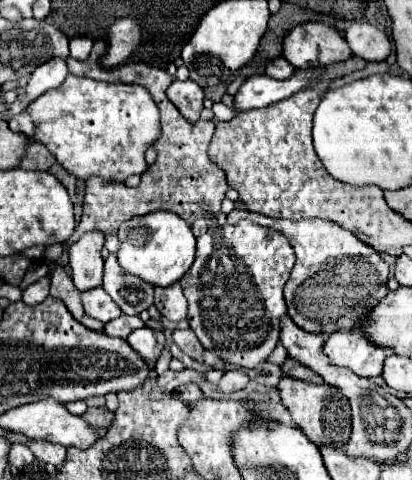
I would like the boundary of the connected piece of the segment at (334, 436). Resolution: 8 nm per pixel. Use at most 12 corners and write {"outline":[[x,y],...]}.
{"outline":[[288,375],[278,391],[316,445],[344,447],[350,405],[326,383]]}

